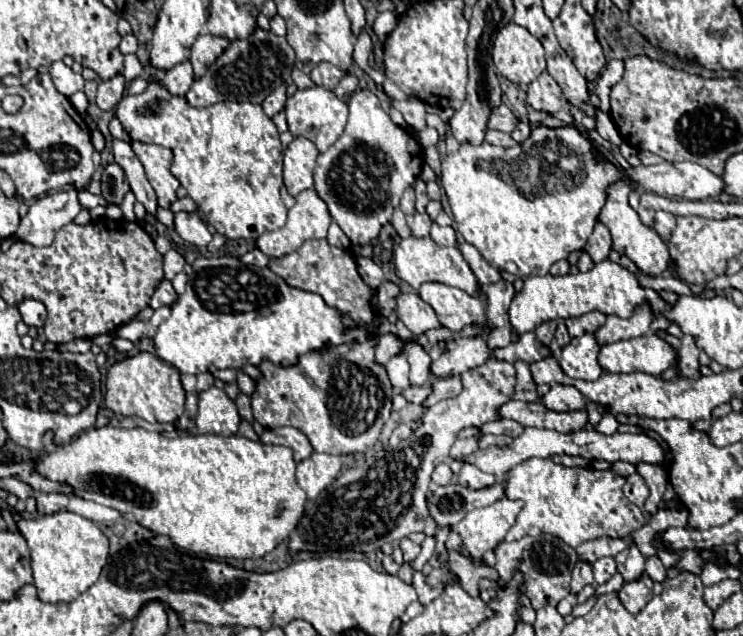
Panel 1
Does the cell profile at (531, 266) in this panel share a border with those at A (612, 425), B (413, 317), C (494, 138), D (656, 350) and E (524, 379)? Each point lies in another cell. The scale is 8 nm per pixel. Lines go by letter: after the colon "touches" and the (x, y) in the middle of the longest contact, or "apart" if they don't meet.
A: apart
B: apart
C: touches (500, 146)
D: apart
E: apart

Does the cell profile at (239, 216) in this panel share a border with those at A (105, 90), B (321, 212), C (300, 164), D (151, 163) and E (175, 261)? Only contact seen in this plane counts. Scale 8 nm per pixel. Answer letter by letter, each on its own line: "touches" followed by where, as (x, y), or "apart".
A: touches (118, 102)
B: touches (274, 229)
C: touches (282, 168)
D: touches (171, 158)
E: apart

